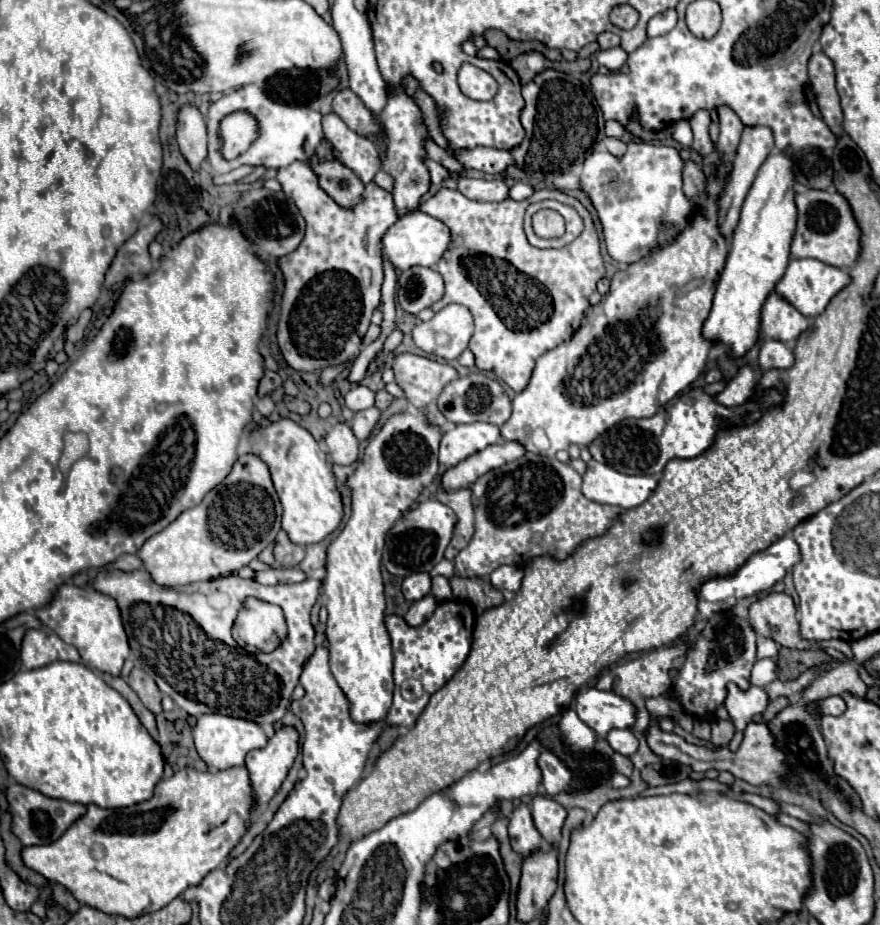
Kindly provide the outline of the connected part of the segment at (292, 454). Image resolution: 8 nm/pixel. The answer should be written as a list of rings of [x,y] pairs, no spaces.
[[[280,418],[268,426],[258,426],[248,432],[250,452],[266,462],[278,498],[282,502],[282,528],[290,540],[306,546],[324,540],[342,522],[342,498],[336,490],[326,452],[314,440],[314,436],[290,418]]]

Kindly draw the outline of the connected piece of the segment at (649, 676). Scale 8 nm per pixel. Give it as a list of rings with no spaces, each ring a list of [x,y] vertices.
[[[682,644],[678,648],[674,646],[664,646],[664,648],[658,648],[658,650],[650,650],[650,652],[644,652],[640,658],[636,660],[628,660],[628,662],[622,662],[618,666],[612,666],[608,668],[600,680],[598,680],[598,688],[600,690],[608,690],[608,692],[614,692],[626,700],[630,700],[636,708],[636,724],[632,726],[632,732],[636,736],[642,736],[650,724],[650,716],[648,716],[648,710],[644,706],[644,698],[652,698],[652,696],[660,696],[660,694],[666,694],[672,686],[672,680],[670,680],[670,674],[668,670],[670,668],[680,668],[680,664],[684,662],[684,652],[688,650],[690,644]]]

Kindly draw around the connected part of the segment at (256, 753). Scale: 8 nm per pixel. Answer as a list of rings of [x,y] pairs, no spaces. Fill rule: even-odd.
[[[292,726],[280,728],[262,750],[252,750],[246,756],[246,770],[254,792],[254,810],[270,802],[288,776],[288,770],[298,754],[298,732]]]

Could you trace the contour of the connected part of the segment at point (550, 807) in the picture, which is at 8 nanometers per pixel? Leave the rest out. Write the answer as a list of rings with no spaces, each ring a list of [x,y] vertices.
[[[534,796],[532,818],[534,818],[534,824],[536,824],[538,832],[542,834],[542,838],[550,846],[556,846],[560,840],[560,830],[562,830],[564,818],[566,818],[566,808],[548,796]]]

